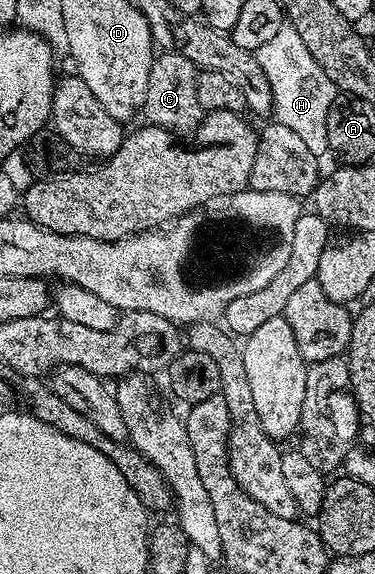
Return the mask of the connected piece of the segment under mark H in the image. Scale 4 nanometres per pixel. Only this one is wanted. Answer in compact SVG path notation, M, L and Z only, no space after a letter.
M284 26L255 53L259 67L267 77L273 98L272 114L276 122L287 125L287 129L302 139L311 149L311 153L318 157L329 151L329 138L327 137L327 113L331 105L339 98L337 86L323 73L319 61L311 57L307 45L299 38L299 33L291 26Z

